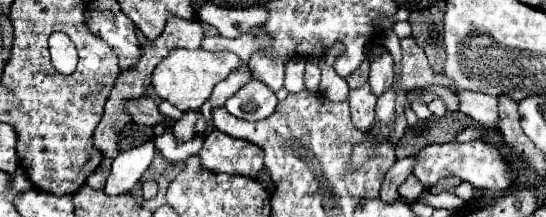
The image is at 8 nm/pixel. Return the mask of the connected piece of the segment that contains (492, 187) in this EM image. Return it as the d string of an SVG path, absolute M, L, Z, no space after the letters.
M469 141L469 143L437 143L427 145L417 153L417 163L413 169L413 175L425 185L425 189L431 189L439 179L443 177L459 177L461 181L471 183L475 189L489 189L489 191L505 191L513 185L515 175L507 163L507 159L501 155L501 151L485 141Z

